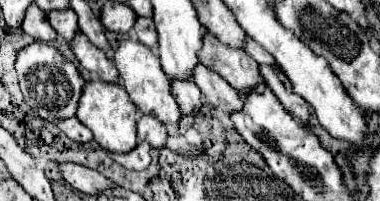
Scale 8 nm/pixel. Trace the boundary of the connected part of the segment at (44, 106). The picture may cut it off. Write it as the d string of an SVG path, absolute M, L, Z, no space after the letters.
M36 41L36 43L20 49L18 59L16 59L16 73L18 73L20 91L24 95L24 101L36 115L40 115L46 121L56 123L60 127L60 131L66 133L76 143L92 141L90 129L74 117L76 109L78 109L78 99L86 85L86 79L80 75L80 71L76 69L76 65L70 59L66 59L56 47Z

